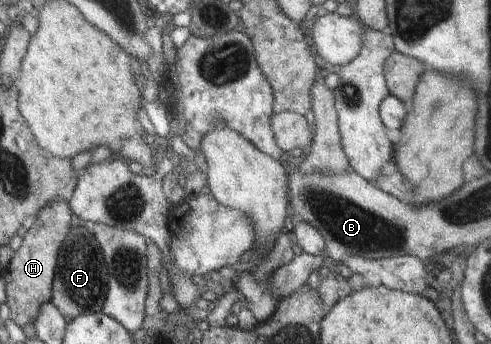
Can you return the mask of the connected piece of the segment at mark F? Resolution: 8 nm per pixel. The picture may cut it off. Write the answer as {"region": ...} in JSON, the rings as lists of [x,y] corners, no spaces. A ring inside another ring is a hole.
{"region":[[[78,226],[74,232],[70,232],[70,240],[62,244],[62,252],[58,252],[56,278],[53,280],[54,300],[51,301],[67,322],[80,315],[102,311],[108,298],[108,265],[105,263],[104,250],[98,244],[100,242],[92,232],[88,232],[84,226]]]}

